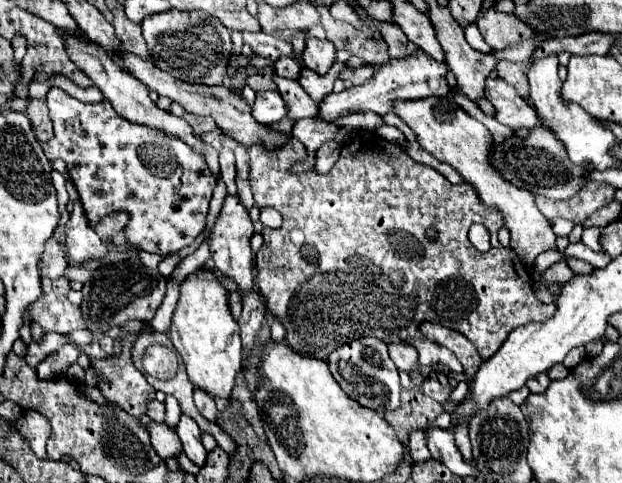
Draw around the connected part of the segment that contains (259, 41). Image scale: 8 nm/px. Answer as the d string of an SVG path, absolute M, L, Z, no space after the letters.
M242 33L242 35L244 35L244 41L250 43L250 47L256 55L268 57L272 61L276 61L280 57L292 57L300 67L306 67L302 55L294 55L292 43L276 39L272 35L264 35L264 33Z

